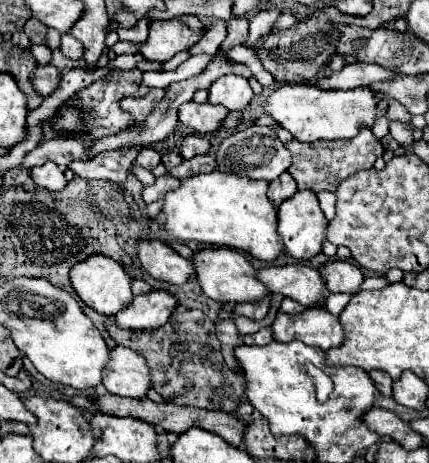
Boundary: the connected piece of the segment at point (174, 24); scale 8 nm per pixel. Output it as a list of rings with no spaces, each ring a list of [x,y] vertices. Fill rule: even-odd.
[[[179,16],[171,20],[149,20],[149,38],[139,54],[145,60],[167,62],[173,54],[191,48],[203,36],[203,24],[197,16]]]

